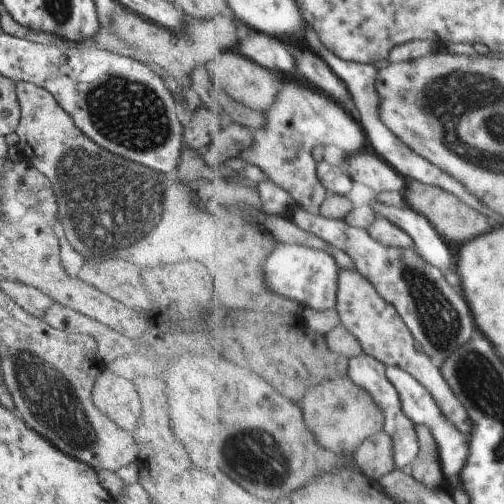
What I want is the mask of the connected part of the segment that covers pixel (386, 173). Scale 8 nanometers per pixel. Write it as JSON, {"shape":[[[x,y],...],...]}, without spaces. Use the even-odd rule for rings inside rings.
{"shape":[[[367,149],[354,155],[347,172],[353,181],[368,186],[377,195],[400,192],[407,186],[407,179],[373,150]]]}

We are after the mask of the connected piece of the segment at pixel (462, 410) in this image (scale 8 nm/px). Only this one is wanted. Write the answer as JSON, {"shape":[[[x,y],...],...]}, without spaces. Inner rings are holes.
{"shape":[[[339,270],[336,309],[339,312],[339,316],[341,316],[343,326],[357,336],[365,353],[380,360],[387,367],[397,366],[397,368],[406,370],[411,376],[418,378],[419,382],[433,394],[435,402],[445,412],[445,416],[451,420],[451,424],[455,424],[459,428],[459,432],[471,436],[475,422],[471,420],[467,406],[457,398],[453,388],[445,380],[441,365],[434,362],[424,351],[421,352],[415,348],[415,337],[407,324],[405,324],[405,320],[399,316],[399,311],[395,308],[395,305],[389,304],[377,292],[375,286],[359,271]]]}

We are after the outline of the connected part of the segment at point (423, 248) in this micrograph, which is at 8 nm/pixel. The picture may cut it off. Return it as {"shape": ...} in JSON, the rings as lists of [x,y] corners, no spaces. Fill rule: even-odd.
{"shape":[[[376,197],[371,200],[370,207],[377,214],[380,213],[380,216],[387,217],[387,220],[397,224],[401,230],[408,232],[425,262],[429,262],[431,266],[444,271],[447,278],[455,280],[453,270],[451,270],[453,268],[451,248],[449,248],[447,240],[439,234],[439,231],[429,222],[426,216],[419,214],[409,206],[397,208],[397,206],[381,204]],[[449,270],[451,270],[451,274],[449,274]]]}

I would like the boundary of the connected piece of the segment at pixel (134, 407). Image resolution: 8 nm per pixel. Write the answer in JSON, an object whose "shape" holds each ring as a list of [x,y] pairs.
{"shape":[[[103,370],[92,386],[92,403],[115,424],[131,433],[140,414],[140,403],[131,381],[123,380],[108,370]]]}

